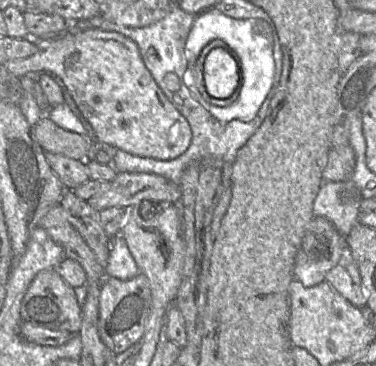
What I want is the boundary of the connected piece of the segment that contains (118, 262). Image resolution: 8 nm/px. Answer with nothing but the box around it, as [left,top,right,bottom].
[104,235,140,281]

